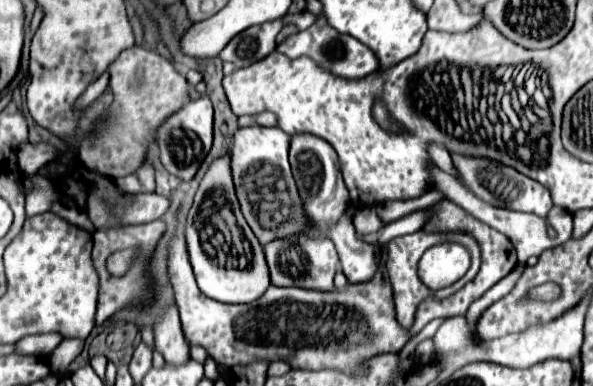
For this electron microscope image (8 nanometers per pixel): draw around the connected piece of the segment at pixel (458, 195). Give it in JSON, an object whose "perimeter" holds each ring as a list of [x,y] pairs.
{"perimeter":[[[432,164],[432,168],[428,168],[430,176],[432,176],[432,186],[430,190],[438,190],[444,194],[444,198],[456,202],[458,206],[462,206],[468,214],[472,214],[474,218],[482,220],[484,224],[492,226],[494,230],[502,232],[504,236],[508,236],[508,240],[514,244],[516,252],[518,252],[518,264],[526,264],[526,260],[530,256],[540,256],[546,248],[554,248],[560,246],[560,242],[570,240],[570,232],[572,232],[572,213],[553,206],[552,210],[542,218],[536,214],[526,214],[526,212],[516,212],[516,210],[506,210],[506,208],[496,208],[496,206],[488,206],[486,202],[480,202],[480,198],[476,198],[470,190],[466,190],[460,180],[456,180],[454,176],[442,172],[436,164]]]}

